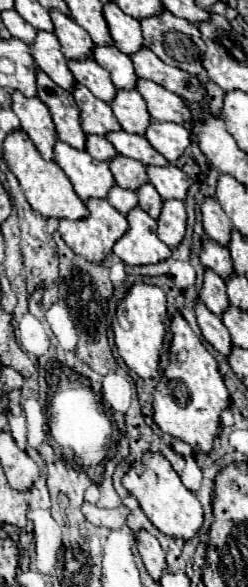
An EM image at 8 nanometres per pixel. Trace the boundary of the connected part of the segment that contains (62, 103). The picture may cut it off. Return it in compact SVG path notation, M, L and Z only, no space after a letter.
M37 70L37 96L43 100L57 126L57 136L61 142L67 142L69 146L83 150L85 148L85 138L87 134L81 128L81 118L79 118L79 108L71 92L63 92L45 72Z

